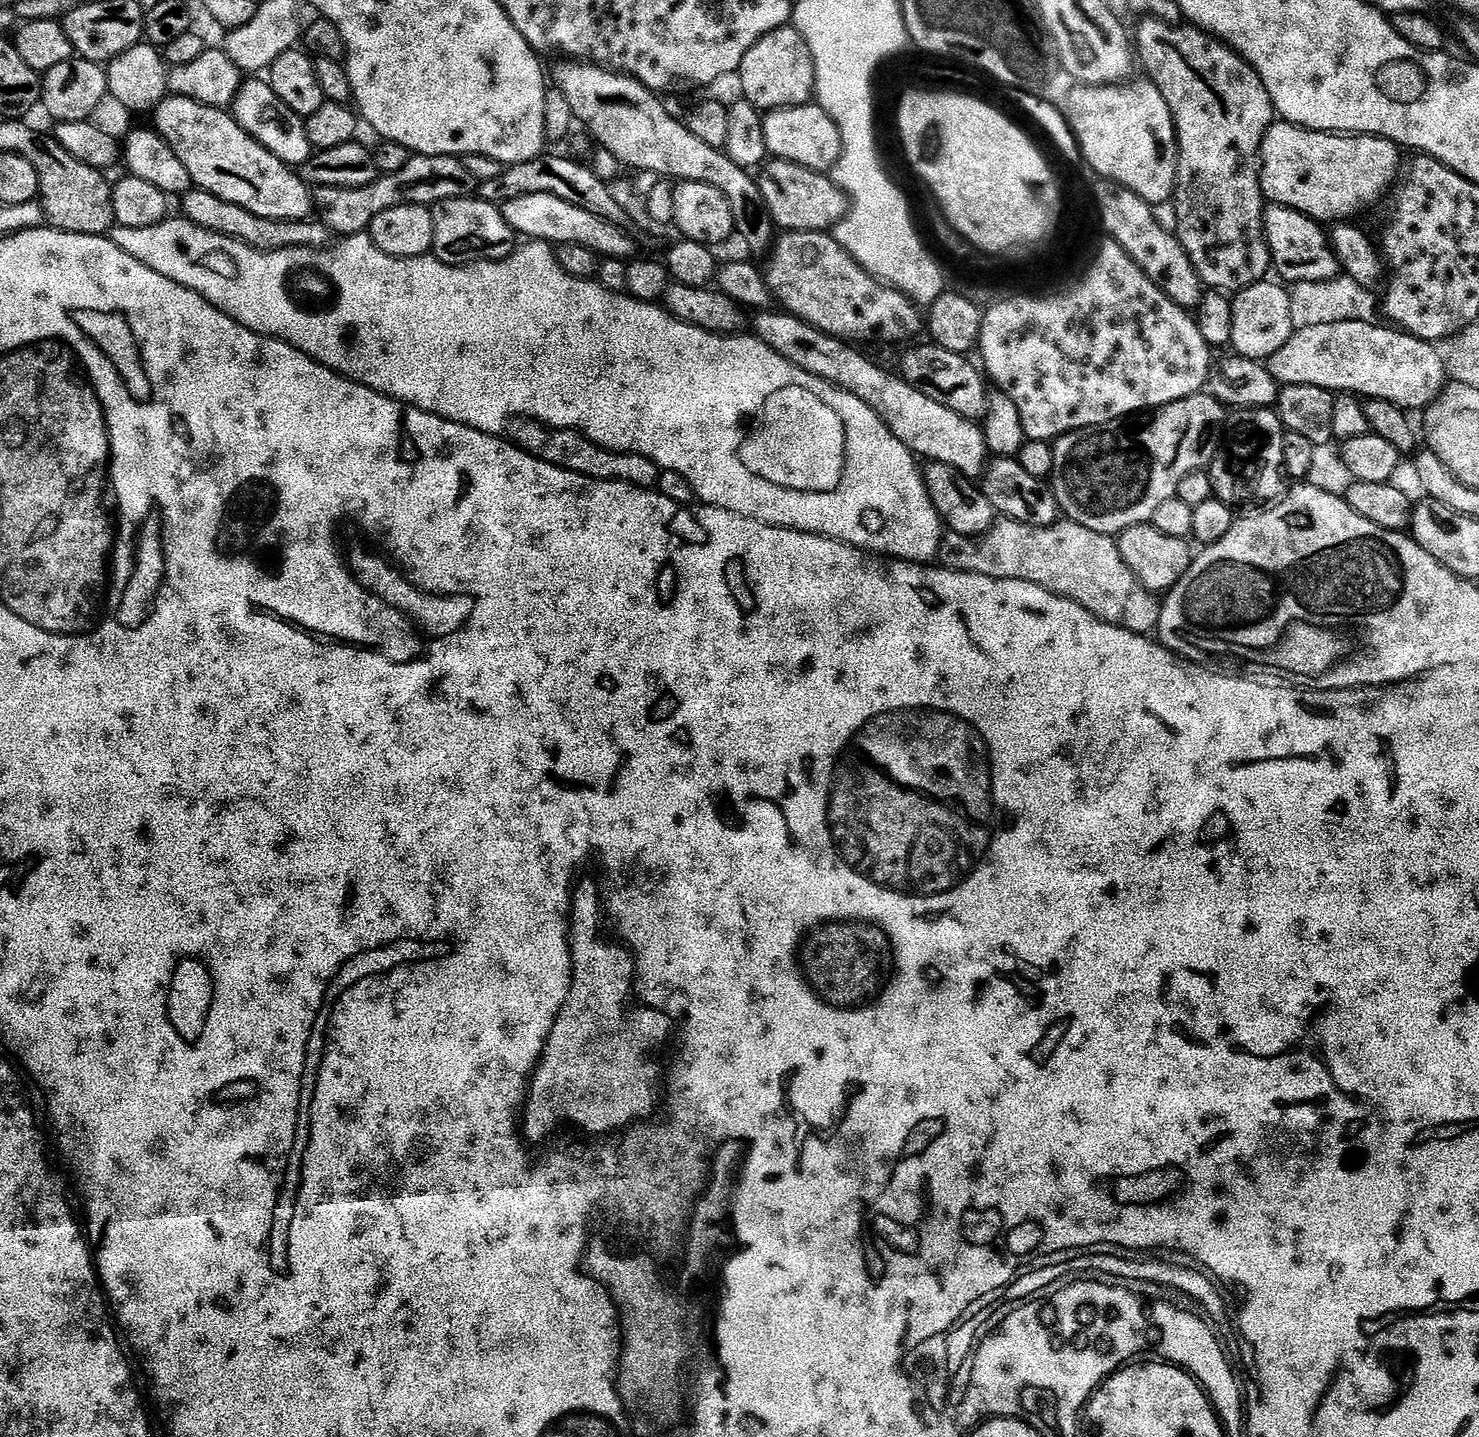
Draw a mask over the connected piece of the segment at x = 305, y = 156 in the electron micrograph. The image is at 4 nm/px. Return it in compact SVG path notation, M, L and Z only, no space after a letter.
M248 78L243 81L236 95L236 101L230 105L231 115L254 137L270 154L274 154L283 164L299 166L308 161L314 154L310 138L306 138L305 117L294 114L278 94L274 94L267 79Z

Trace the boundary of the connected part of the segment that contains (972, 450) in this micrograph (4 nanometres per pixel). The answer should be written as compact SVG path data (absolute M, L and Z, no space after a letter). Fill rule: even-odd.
M764 310L757 316L760 317L757 320L755 317L754 332L762 343L782 354L786 362L862 398L862 402L866 402L866 406L886 422L894 438L905 444L913 456L924 462L949 464L954 466L954 470L973 478L983 477L990 453L984 441L983 427L977 421L962 418L962 414L950 410L950 406L942 406L942 402L926 398L922 390L906 383L903 376L895 371L887 372L870 357L863 356L859 347L835 340L797 316L783 310Z

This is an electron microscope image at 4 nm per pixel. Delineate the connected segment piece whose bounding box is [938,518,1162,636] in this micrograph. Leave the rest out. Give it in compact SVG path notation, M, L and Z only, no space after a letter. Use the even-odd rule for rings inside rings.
M1000 518L988 532L977 537L949 531L940 541L938 560L943 567L952 572L977 572L986 578L1034 582L1034 586L1042 586L1042 590L1050 590L1050 594L1078 602L1099 620L1118 626L1122 630L1136 632L1139 636L1155 633L1160 626L1162 604L1157 593L1148 592L1138 582L1138 578L1134 578L1130 566L1122 562L1122 554L1118 550L1116 540L1106 534L1086 530L1086 526L1067 518L1057 519L1056 523L1050 526L1030 526L1017 520Z

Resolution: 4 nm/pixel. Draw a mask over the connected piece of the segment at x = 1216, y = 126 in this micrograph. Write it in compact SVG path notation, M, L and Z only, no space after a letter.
M1147 18L1139 21L1136 32L1134 28L1134 48L1138 53L1138 64L1144 67L1143 75L1151 80L1155 88L1160 89L1162 98L1172 111L1172 120L1176 124L1176 191L1174 193L1174 205L1176 204L1176 225L1174 231L1176 237L1180 239L1182 250L1194 262L1194 270L1200 276L1201 285L1212 290L1219 290L1225 294L1235 294L1241 292L1243 288L1249 288L1259 284L1261 280L1269 275L1272 268L1272 255L1268 249L1268 239L1264 233L1264 210L1266 201L1264 191L1260 189L1260 147L1266 138L1266 130L1277 119L1276 107L1272 104L1270 94L1262 82L1262 78L1252 69L1237 52L1229 48L1227 44L1217 40L1215 36L1195 27L1177 26L1174 24L1163 24L1157 20Z

